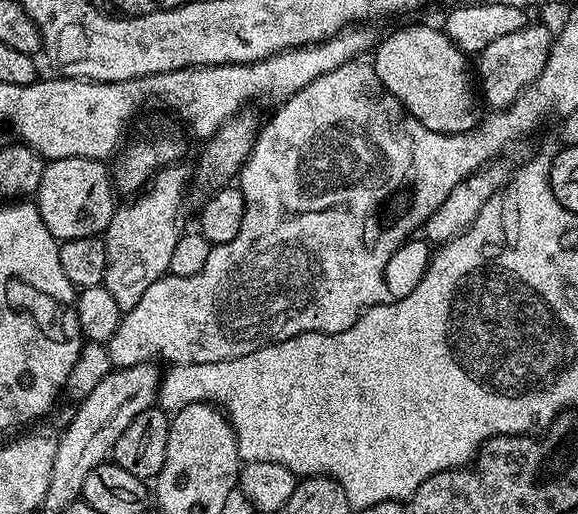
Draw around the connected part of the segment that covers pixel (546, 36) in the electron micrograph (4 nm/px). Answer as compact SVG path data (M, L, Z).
M528 26L521 31L505 34L505 38L497 38L493 42L489 42L489 46L485 46L483 51L478 53L477 80L489 94L491 105L510 105L524 91L522 88L531 79L532 83L542 73L543 64L547 61L547 54L551 49L552 39L552 29Z

